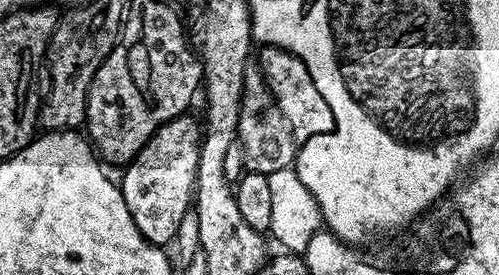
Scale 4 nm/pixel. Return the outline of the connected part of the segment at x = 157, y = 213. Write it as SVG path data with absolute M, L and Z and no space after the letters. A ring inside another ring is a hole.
M191 115L175 117L165 123L141 147L141 151L122 170L121 188L125 207L129 207L129 215L133 215L133 223L137 223L137 231L149 243L166 247L177 235L177 227L181 219L189 212L195 194L195 176L199 162L199 143L201 125Z

